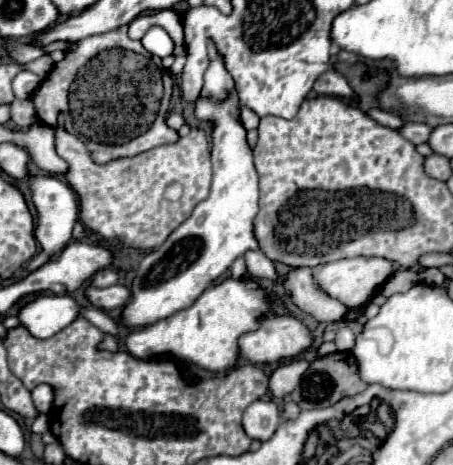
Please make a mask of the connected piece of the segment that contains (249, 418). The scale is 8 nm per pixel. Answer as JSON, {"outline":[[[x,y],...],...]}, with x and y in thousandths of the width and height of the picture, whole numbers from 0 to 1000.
{"outline":[[[561,862],[539,884],[539,901],[534,901],[543,935],[565,948],[596,944],[614,910],[618,910],[618,884],[605,862]]]}

